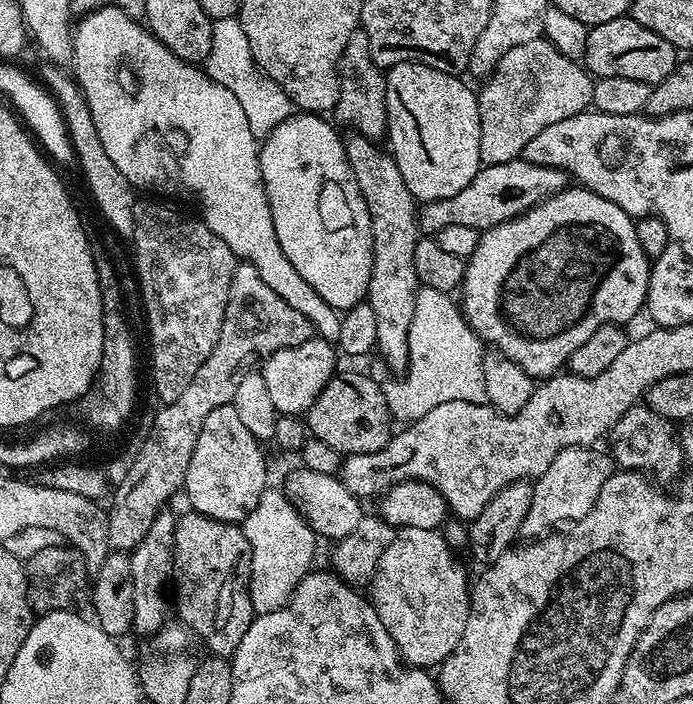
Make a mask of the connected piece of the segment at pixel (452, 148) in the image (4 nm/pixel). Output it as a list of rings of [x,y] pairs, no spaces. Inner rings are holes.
[[[394,64],[387,69],[384,77],[386,82],[386,110],[388,111],[388,130],[386,133],[387,147],[390,149],[392,156],[396,159],[398,170],[402,170],[402,178],[406,178],[406,186],[410,194],[417,202],[427,202],[430,200],[441,200],[450,198],[450,194],[458,194],[462,186],[466,186],[476,177],[482,165],[480,163],[480,102],[475,91],[471,92],[460,76],[451,76],[442,70],[434,70],[425,64]]]

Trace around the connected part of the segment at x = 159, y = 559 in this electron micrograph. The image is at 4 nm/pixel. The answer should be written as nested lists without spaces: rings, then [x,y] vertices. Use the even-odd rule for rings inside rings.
[[[162,510],[154,518],[154,522],[150,526],[150,530],[146,534],[146,538],[142,538],[142,542],[138,542],[138,546],[132,549],[128,556],[130,562],[130,578],[134,582],[134,622],[133,631],[141,636],[149,636],[162,628],[170,616],[170,596],[164,591],[169,591],[170,577],[172,575],[172,547],[174,546],[174,534],[176,532],[177,517],[171,516],[168,510]]]

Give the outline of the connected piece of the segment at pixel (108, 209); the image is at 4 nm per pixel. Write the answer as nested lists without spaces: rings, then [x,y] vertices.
[[[48,66],[42,77],[44,88],[51,93],[53,99],[59,104],[60,111],[64,116],[65,126],[68,128],[68,136],[72,140],[73,150],[79,160],[79,171],[84,171],[84,180],[92,191],[92,200],[100,207],[102,215],[108,219],[108,224],[116,232],[121,232],[124,238],[132,235],[132,219],[134,218],[134,206],[137,197],[134,193],[133,184],[125,178],[122,170],[110,162],[110,154],[102,147],[102,138],[98,138],[98,130],[94,130],[94,118],[90,118],[88,103],[80,93],[80,86],[71,75],[68,76],[63,67]]]

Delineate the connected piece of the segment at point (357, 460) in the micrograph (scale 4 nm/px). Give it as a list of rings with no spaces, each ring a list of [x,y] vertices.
[[[553,374],[535,385],[530,400],[512,416],[499,412],[487,402],[442,402],[442,406],[434,406],[430,414],[422,414],[422,418],[401,427],[404,429],[401,432],[399,429],[392,440],[382,446],[382,450],[374,450],[374,454],[343,457],[338,475],[340,481],[361,498],[379,497],[403,480],[421,480],[434,485],[443,494],[455,519],[470,522],[482,514],[498,490],[515,480],[539,478],[562,450],[592,446],[597,443],[595,440],[603,441],[611,432],[614,422],[618,422],[632,406],[622,394],[618,394],[618,388],[604,388],[602,374],[594,374],[593,377]]]

